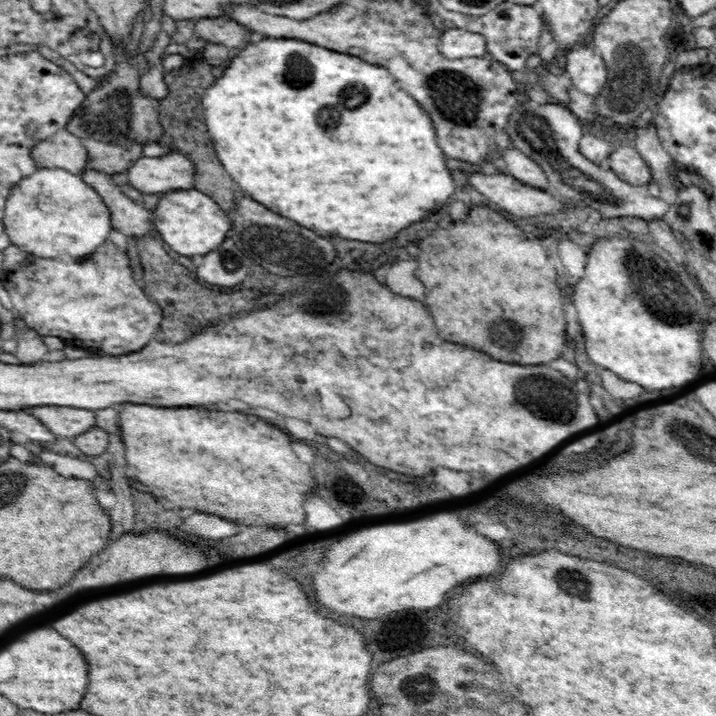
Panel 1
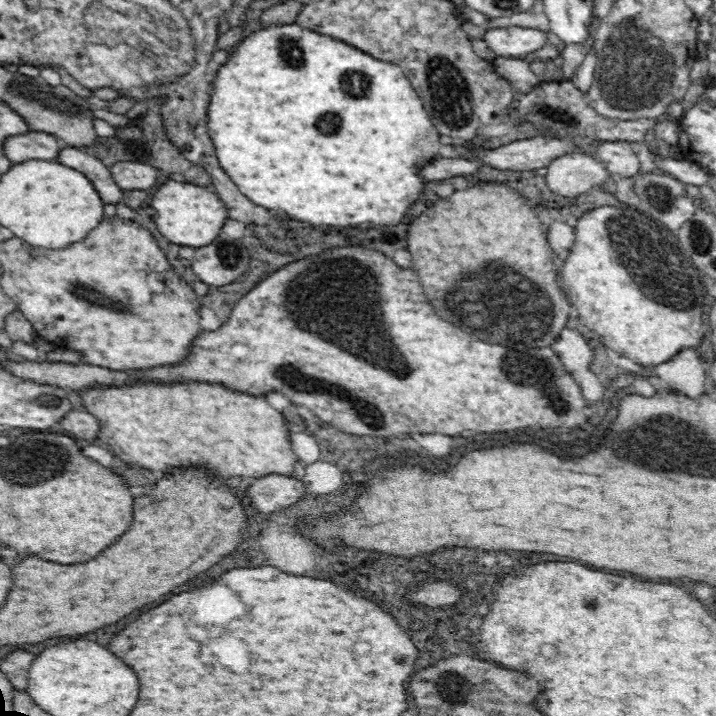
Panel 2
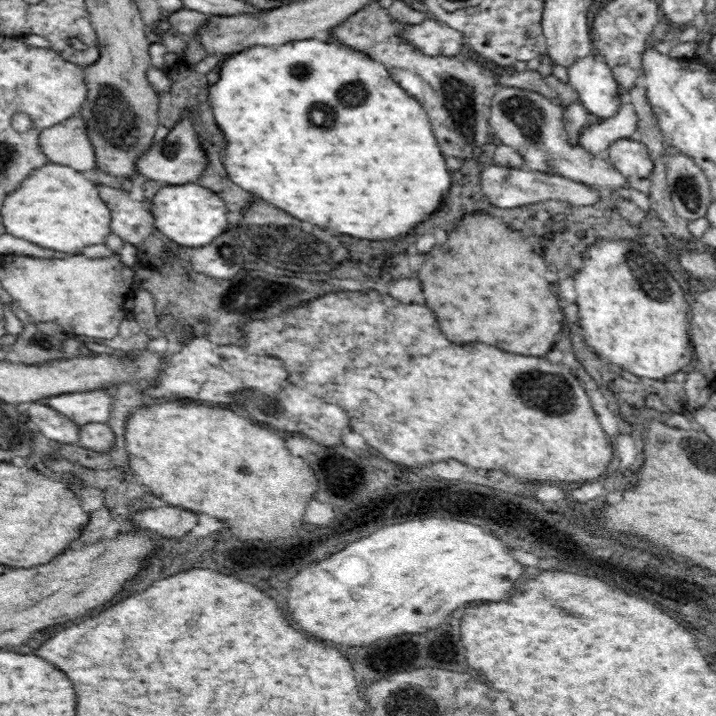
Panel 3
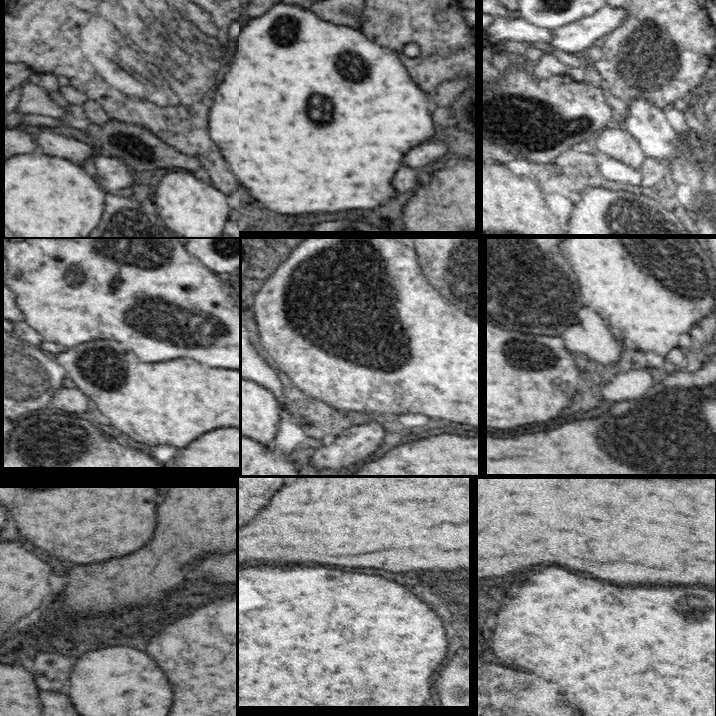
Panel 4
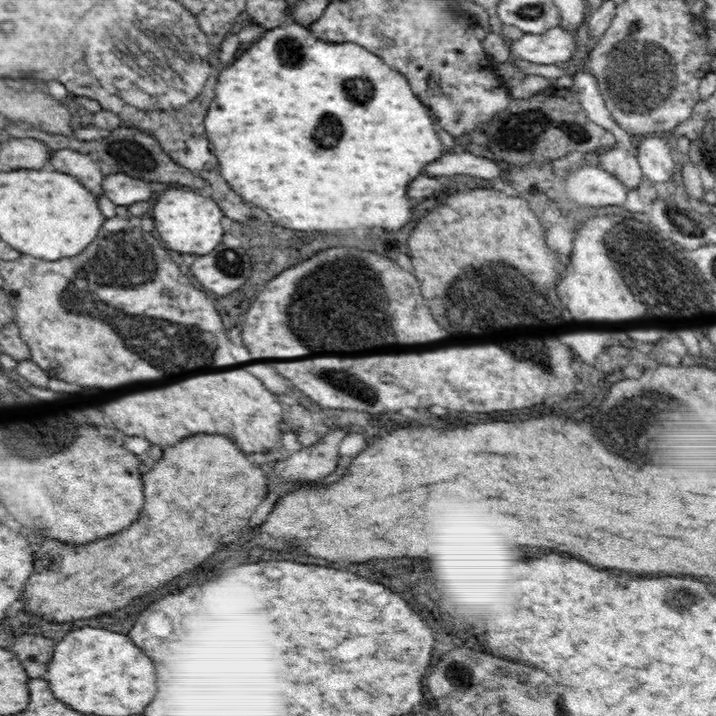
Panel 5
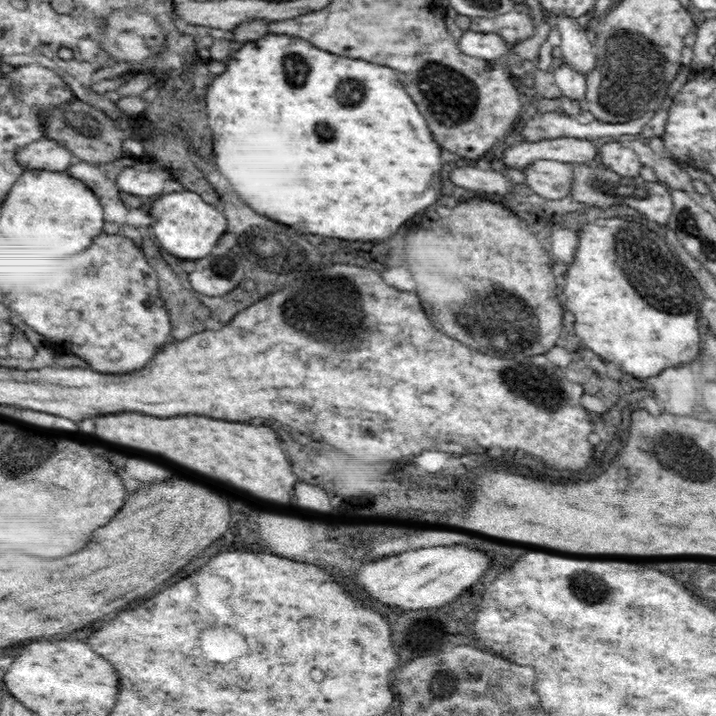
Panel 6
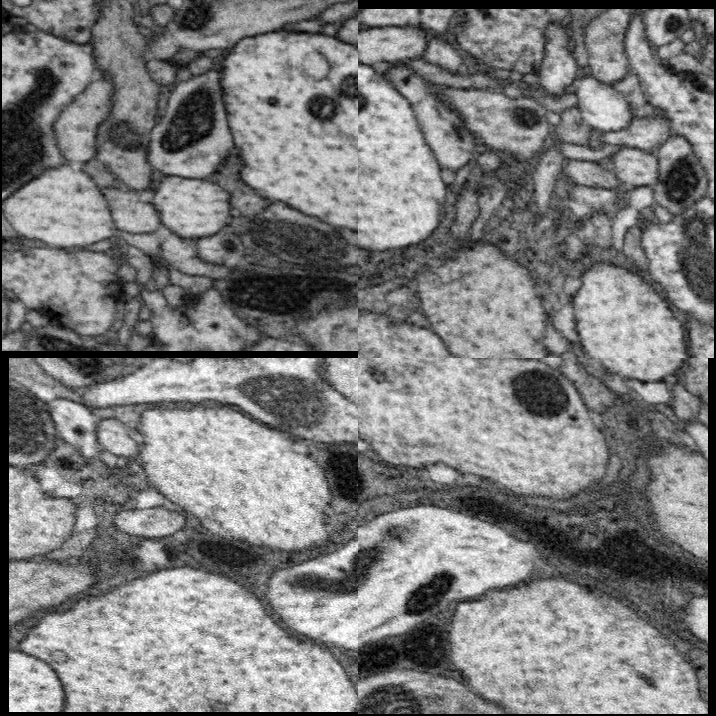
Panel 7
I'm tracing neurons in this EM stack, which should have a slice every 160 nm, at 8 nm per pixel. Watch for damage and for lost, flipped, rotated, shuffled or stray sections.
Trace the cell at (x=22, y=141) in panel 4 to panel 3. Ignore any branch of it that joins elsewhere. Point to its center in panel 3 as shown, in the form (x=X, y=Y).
(x=66, y=145)

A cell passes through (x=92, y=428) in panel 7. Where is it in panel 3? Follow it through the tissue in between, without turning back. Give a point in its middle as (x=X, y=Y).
(x=54, y=425)

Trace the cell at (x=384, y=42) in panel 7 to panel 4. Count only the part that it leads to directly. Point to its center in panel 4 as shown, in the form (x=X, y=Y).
(x=572, y=38)

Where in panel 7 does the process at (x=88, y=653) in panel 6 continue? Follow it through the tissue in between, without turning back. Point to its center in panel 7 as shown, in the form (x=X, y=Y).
(x=18, y=694)

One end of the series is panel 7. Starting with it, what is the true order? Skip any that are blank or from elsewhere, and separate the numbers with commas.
7, 3, 1, 6, 2, 5, 4

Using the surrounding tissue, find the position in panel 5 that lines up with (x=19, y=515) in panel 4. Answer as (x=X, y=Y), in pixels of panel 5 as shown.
(x=19, y=483)

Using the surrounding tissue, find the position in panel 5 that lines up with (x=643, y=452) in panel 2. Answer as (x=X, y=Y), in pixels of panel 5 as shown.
(x=641, y=440)

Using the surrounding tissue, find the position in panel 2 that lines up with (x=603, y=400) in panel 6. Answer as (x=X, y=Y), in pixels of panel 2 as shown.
(x=605, y=391)

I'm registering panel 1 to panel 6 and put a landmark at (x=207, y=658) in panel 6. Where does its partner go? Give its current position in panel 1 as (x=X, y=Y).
(x=200, y=652)

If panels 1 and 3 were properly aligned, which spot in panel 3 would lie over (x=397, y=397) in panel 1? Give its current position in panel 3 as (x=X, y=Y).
(x=392, y=385)

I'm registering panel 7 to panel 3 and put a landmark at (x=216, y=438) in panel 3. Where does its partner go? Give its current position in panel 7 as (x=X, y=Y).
(x=225, y=433)

